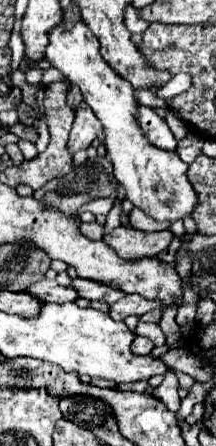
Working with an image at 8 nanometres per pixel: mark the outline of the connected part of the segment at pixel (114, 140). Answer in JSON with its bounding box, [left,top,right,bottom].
[45,21,197,221]

